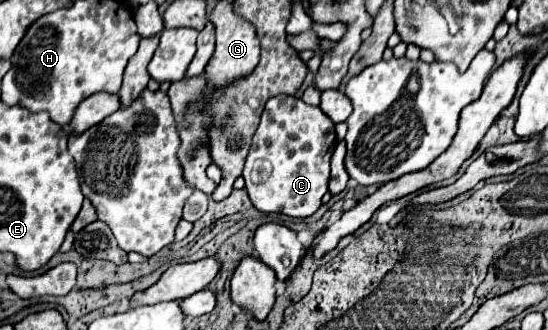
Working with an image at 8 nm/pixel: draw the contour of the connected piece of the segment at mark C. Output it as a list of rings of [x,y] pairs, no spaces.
[[[278,94],[266,102],[254,142],[244,162],[244,180],[252,204],[262,212],[282,212],[294,218],[312,216],[328,192],[330,158],[336,146],[334,122],[302,98]]]

